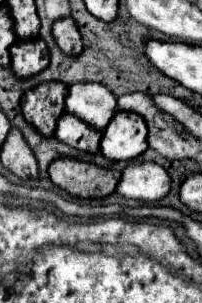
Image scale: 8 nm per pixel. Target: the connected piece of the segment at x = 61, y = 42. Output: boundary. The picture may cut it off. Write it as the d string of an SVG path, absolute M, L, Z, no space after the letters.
M65 17L65 19L59 19L53 23L53 37L55 37L55 43L57 47L65 53L65 55L71 55L71 57L77 57L81 51L83 51L83 43L81 43L81 35L77 31L77 25L71 17Z

